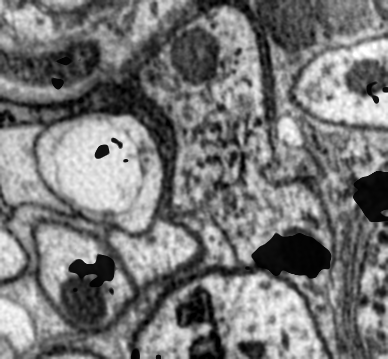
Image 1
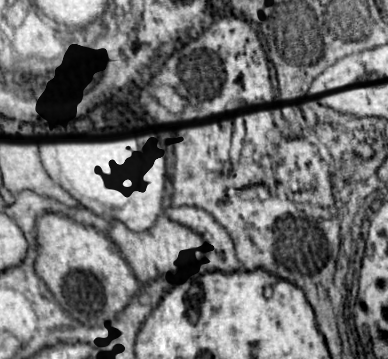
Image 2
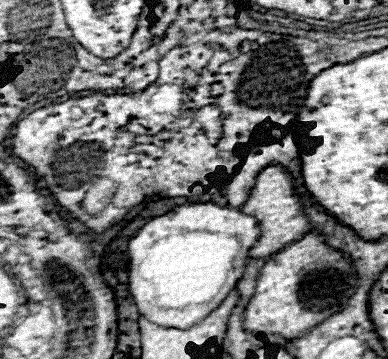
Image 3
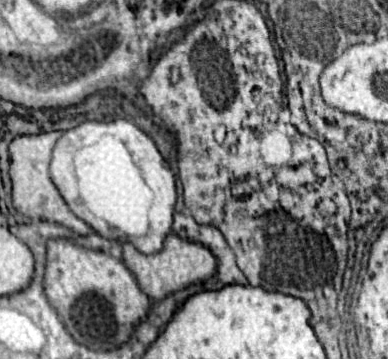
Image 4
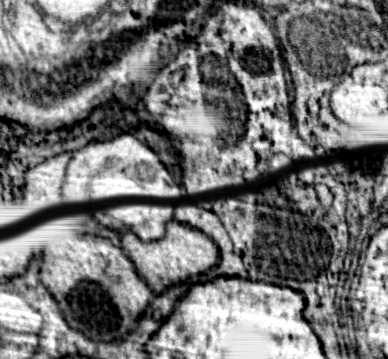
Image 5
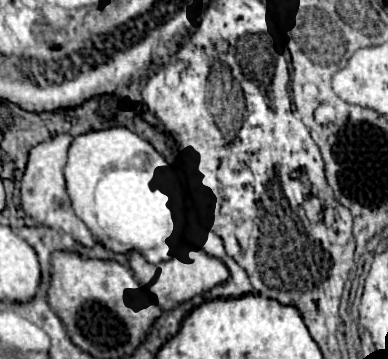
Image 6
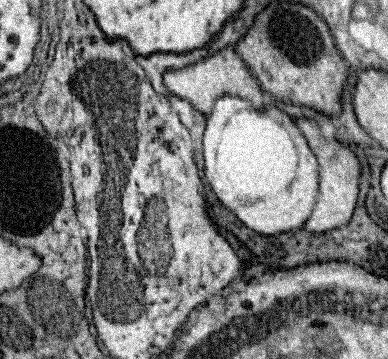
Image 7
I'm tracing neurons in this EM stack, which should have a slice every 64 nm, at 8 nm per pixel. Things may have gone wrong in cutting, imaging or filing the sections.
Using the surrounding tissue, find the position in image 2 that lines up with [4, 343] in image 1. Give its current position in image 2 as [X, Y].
[2, 331]

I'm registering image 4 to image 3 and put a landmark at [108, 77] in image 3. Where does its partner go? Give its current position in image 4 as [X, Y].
[294, 90]

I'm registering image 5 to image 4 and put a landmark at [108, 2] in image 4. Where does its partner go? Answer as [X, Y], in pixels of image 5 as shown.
[110, 8]

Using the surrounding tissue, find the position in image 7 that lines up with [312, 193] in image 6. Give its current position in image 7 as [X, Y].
[78, 155]

